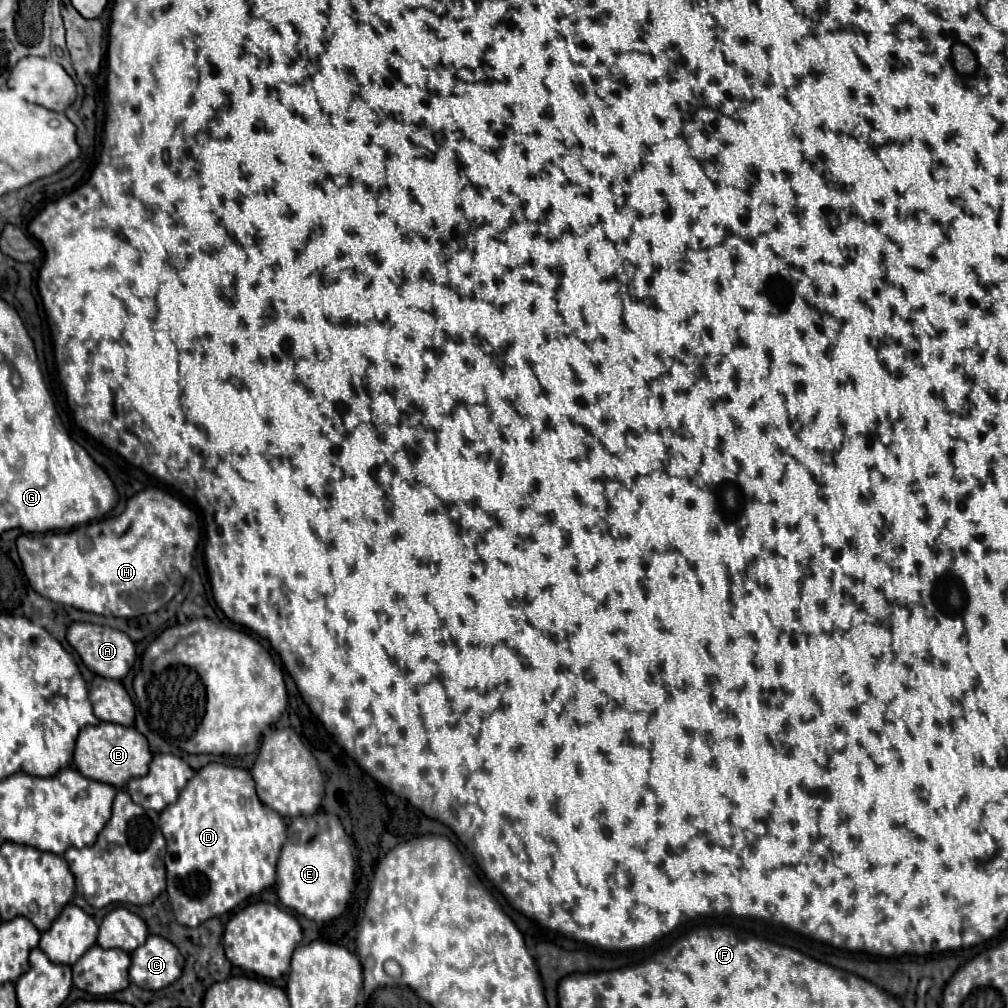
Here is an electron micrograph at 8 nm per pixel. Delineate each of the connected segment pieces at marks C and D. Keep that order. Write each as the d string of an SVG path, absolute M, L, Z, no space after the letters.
M150 936L144 946L132 952L130 978L144 990L160 990L176 982L184 968L184 956L174 944L160 936Z
M208 764L182 790L180 798L160 812L160 830L166 840L166 880L174 918L182 926L196 928L200 922L232 912L244 900L274 884L280 850L286 842L286 822L266 808L254 790L250 772L222 764Z

